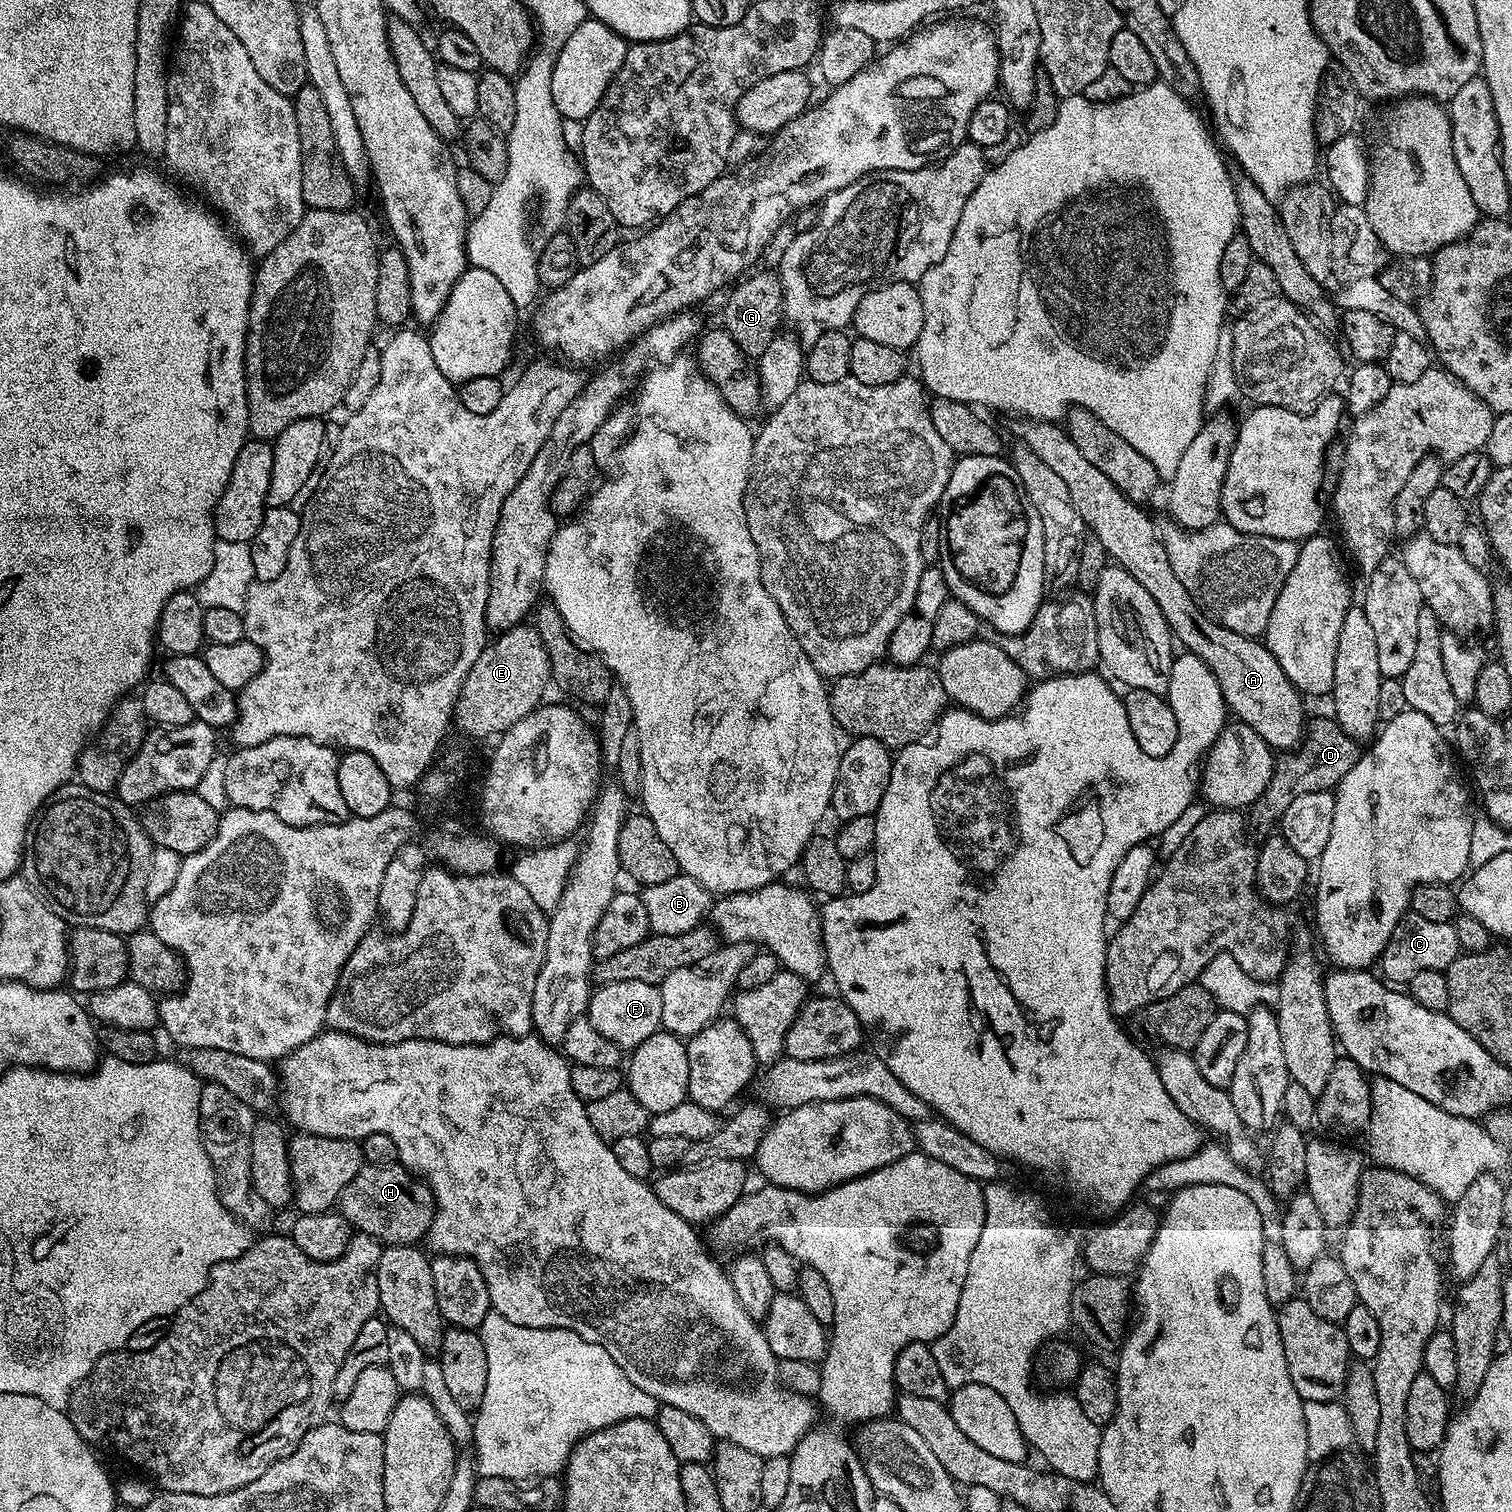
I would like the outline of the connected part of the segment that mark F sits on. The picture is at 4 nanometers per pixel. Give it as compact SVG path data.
M610 982L599 985L589 995L588 1021L622 1050L633 1050L662 1028L662 994L650 982Z

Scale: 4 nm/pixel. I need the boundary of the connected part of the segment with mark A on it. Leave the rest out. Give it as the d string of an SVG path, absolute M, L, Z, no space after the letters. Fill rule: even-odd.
M1023 418L1017 419L1015 423L1016 425L1012 428L1013 434L1016 435L1015 439L1030 450L1034 450L1034 454L1038 454L1038 458L1042 458L1042 462L1046 462L1046 466L1050 466L1050 470L1055 470L1058 473L1058 478L1062 478L1062 483L1065 484L1066 491L1070 494L1070 502L1074 502L1078 514L1082 514L1085 529L1091 535L1096 536L1105 546L1106 554L1119 567L1125 568L1136 579L1138 586L1144 587L1146 594L1150 594L1150 598L1154 598L1154 602L1158 602L1158 610L1162 610L1162 618L1166 618L1168 630L1178 641L1179 647L1185 652L1193 652L1198 658L1202 658L1202 662L1206 662L1206 666L1210 666L1210 674L1214 674L1214 678L1218 678L1224 707L1228 709L1229 713L1239 723L1250 726L1250 730L1254 730L1254 734L1262 737L1273 750L1299 748L1306 736L1305 697L1300 689L1290 682L1290 678L1286 678L1280 660L1274 658L1267 643L1251 636L1243 636L1234 630L1226 630L1226 626L1211 620L1198 607L1194 598L1190 598L1186 586L1182 586L1178 574L1174 574L1174 566L1170 566L1170 558L1164 549L1161 533L1158 528L1156 532L1151 518L1140 509L1143 507L1126 494L1122 494L1122 490L1118 490L1118 486L1114 486L1114 482L1110 482L1110 478L1106 478L1106 474L1102 474L1102 470L1098 470L1098 466L1093 466L1082 455L1078 446L1074 446L1067 431L1059 423Z

